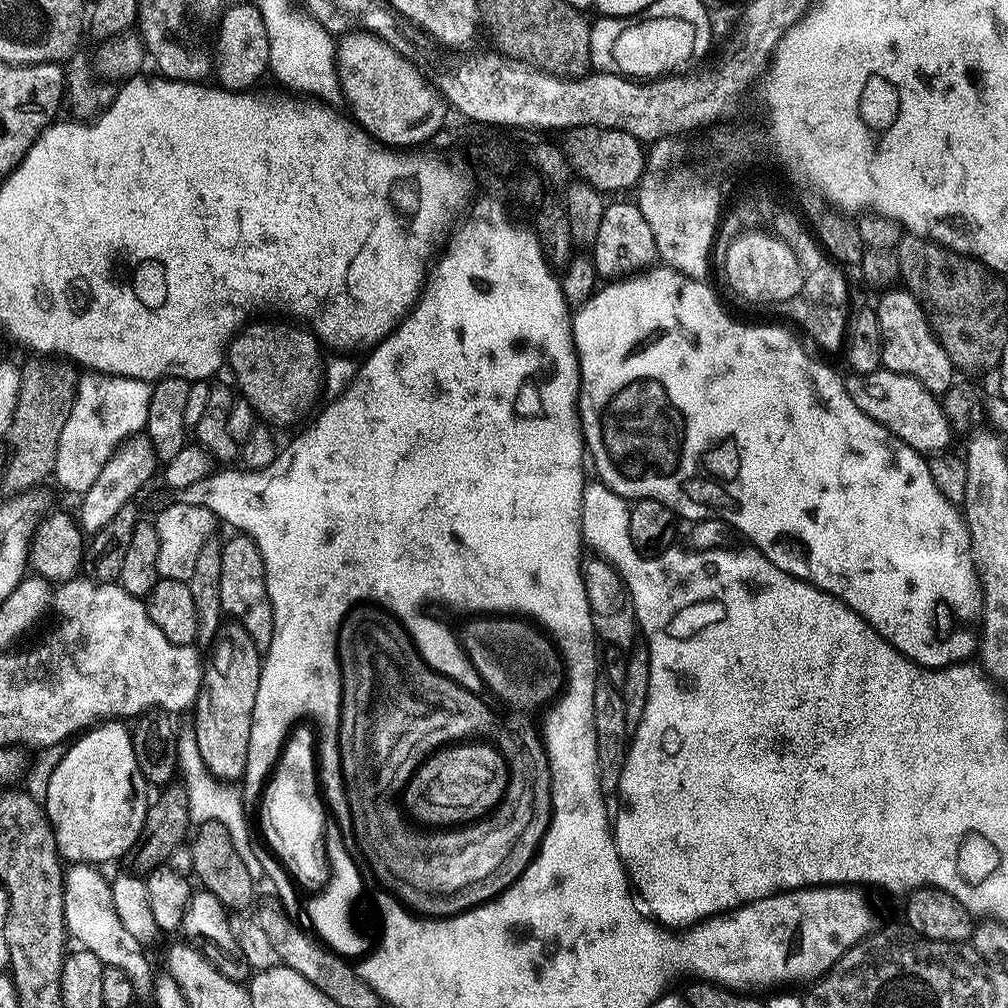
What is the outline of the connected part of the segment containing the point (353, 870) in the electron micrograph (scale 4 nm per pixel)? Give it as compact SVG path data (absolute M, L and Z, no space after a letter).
M334 820L325 823L324 849L327 854L329 881L308 904L308 918L316 930L315 935L335 954L345 957L363 957L370 945L358 934L350 922L352 906L361 890L362 880L358 868L346 848L346 837L341 834L340 825Z

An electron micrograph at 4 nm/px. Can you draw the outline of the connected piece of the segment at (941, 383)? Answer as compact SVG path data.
M900 286L885 291L881 296L884 297L881 298L880 304L875 305L875 310L878 314L878 326L882 326L883 367L887 371L922 382L922 386L926 386L926 390L933 394L947 394L953 391L952 359L932 332L932 323L928 320L928 314L919 298Z

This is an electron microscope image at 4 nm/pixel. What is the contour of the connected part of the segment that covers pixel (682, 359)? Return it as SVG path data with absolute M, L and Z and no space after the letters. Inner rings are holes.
M653 266L653 267L651 267L651 268L649 268L649 269L647 269L647 270L645 270L645 271L642 271L642 272L638 272L638 273L635 273L635 274L633 274L633 275L630 275L630 276L626 276L626 277L623 277L623 278L616 278L616 279L613 279L613 280L612 280L612 281L611 281L611 282L608 282L608 283L605 283L605 284L608 284L608 285L606 285L606 286L605 286L605 288L604 288L604 285L603 285L603 286L600 286L600 287L597 287L597 289L596 289L596 291L595 291L595 292L593 292L593 294L592 294L592 296L591 296L591 298L589 298L589 299L588 299L588 300L587 300L587 301L586 301L586 302L585 302L585 303L584 303L584 304L581 304L581 305L579 305L579 307L577 307L577 308L576 308L576 309L575 309L575 312L574 312L574 315L573 315L573 316L572 316L572 343L573 343L573 345L574 345L574 347L575 347L575 349L576 349L576 357L577 357L577 358L578 358L578 362L579 362L579 363L580 363L580 403L579 403L579 405L578 405L578 411L579 411L579 414L580 414L580 430L581 430L581 432L583 432L583 433L584 433L584 443L585 443L585 445L586 445L586 452L587 452L587 455L588 455L588 456L589 456L589 457L590 457L590 460L591 460L591 463L592 463L592 460L593 460L593 462L594 462L594 463L596 463L596 472L597 472L597 474L598 474L598 475L600 475L600 480L601 480L601 482L602 482L602 483L604 483L604 484L605 484L605 486L606 486L606 487L608 487L608 488L609 488L609 490L610 490L610 491L612 491L612 492L617 492L617 494L618 494L618 495L620 495L620 496L629 496L629 498L630 498L630 499L629 499L629 501L632 501L632 502L635 502L635 501L637 501L637 500L657 500L657 501L658 501L658 502L662 502L662 503L663 503L663 504L665 504L665 505L666 505L666 506L670 506L670 510L671 510L671 511L672 511L672 512L675 512L675 513L676 513L676 515L677 515L677 517L679 517L679 519L680 519L680 520L681 520L681 521L684 521L684 520L688 520L688 521L687 521L687 522L697 522L697 521L699 521L699 520L706 520L706 519L720 519L720 520L724 520L724 521L725 521L725 522L726 522L726 523L728 523L728 524L729 524L729 526L730 526L730 527L732 527L732 529L733 529L733 530L735 530L735 531L736 531L736 532L737 532L737 533L739 533L739 535L740 535L740 532L741 532L741 534L742 534L742 535L744 535L744 536L745 536L745 538L746 538L746 539L748 539L748 540L749 540L749 542L750 542L750 543L752 543L752 544L749 544L749 545L751 545L751 547L752 547L752 548L753 548L753 549L755 549L755 551L757 551L757 552L759 552L759 553L760 553L760 555L761 555L761 556L764 556L764 557L765 557L765 558L767 558L767 559L768 559L768 560L769 560L769 562L771 562L771 563L772 563L772 564L773 564L773 565L774 565L774 566L778 566L778 570L782 570L782 571L783 571L783 572L785 572L785 573L786 573L786 574L790 574L790 575L791 575L791 576L797 576L797 577L798 577L798 579L800 579L800 580L807 580L807 581L808 581L808 583L809 583L809 584L812 584L812 585L813 585L813 586L814 586L814 587L815 587L815 588L821 588L821 590L823 590L823 592L829 592L829 593L830 593L830 594L831 594L831 596L837 596L837 598L839 598L839 599L840 599L840 600L841 600L841 601L842 601L842 602L843 602L843 604L845 604L845 605L846 605L846 606L847 606L847 607L848 607L848 608L849 608L849 609L850 609L850 610L854 610L854 611L855 611L855 612L857 612L857 614L858 614L858 615L859 615L859 616L860 616L860 617L861 617L861 618L863 618L863 620L864 620L864 621L865 621L865 622L866 622L866 623L868 623L868 625L870 625L870 626L871 626L871 628L872 628L872 629L874 629L874 630L875 630L875 632L876 632L876 633L877 633L877 634L879 634L879 635L880 635L880 636L881 636L881 638L882 638L882 639L883 639L883 640L885 640L885 641L886 641L886 642L890 642L890 643L891 643L891 644L893 644L893 646L895 646L895 647L896 647L896 649L897 649L897 650L898 650L898 651L899 651L899 652L901 652L901 653L902 653L902 654L903 654L903 656L905 656L905 657L906 657L906 658L907 658L907 659L908 659L908 660L912 660L912 661L913 661L913 662L915 662L915 664L918 664L918 665L920 665L920 667L921 667L921 668L947 668L947 667L948 667L948 665L950 665L950 664L959 664L959 663L961 663L961 662L964 662L964 661L967 661L967 660L968 660L968 659L969 659L969 657L971 657L971 656L968 656L968 655L970 655L970 654L971 654L971 652L972 652L972 655L973 655L973 653L975 653L975 652L976 652L976 651L977 651L977 648L978 648L978 628L977 628L977 625L976 625L976 623L977 623L977 621L979 621L979 618L980 618L980 613L981 613L981 611L982 611L982 597L981 597L981 595L980 595L980 582L979 582L979 580L977 580L977 579L976 579L976 568L975 568L975 567L974 567L974 565L973 565L973 564L972 564L972 547L971 547L971 546L970 546L970 534L969 534L969 533L968 533L968 528L967 528L967 526L965 526L965 524L964 524L964 517L963 517L963 515L962 515L962 512L961 512L961 509L960 509L960 508L959 508L959 507L957 507L957 505L954 505L954 504L952 504L952 503L951 503L951 502L950 502L950 501L949 501L949 500L948 500L948 499L946 499L946 497L944 497L944 495L943 495L943 494L942 494L942 490L938 490L938 486L934 486L934 478L933 478L933 477L932 477L932 475L931 475L931 474L930 474L930 470L929 470L929 469L928 469L928 460L927 460L927 459L925 459L925 457L924 457L924 456L923 456L923 455L921 455L921 453L919 453L919 452L915 452L915 451L914 451L914 450L913 450L913 449L912 449L912 448L911 448L911 447L910 447L910 446L909 446L909 445L908 445L908 444L907 444L907 443L906 443L906 442L902 442L902 441L901 441L901 440L899 440L899 439L898 439L898 438L897 438L897 437L896 437L896 436L895 436L895 434L894 434L894 433L892 433L892 432L891 432L891 430L889 430L889 428L884 428L884 427L883 427L883 426L882 426L882 425L881 425L881 424L879 424L879 423L878 423L878 422L874 422L874 418L870 418L870 417L869 417L869 416L867 416L867 415L866 415L866 414L862 414L862 410L858 410L858 406L857 406L857 405L856 405L856 404L855 404L855 403L854 403L854 402L853 402L853 400L852 400L852 399L851 399L851 398L850 398L850 394L849 394L849 393L848 393L848 391L847 391L847 390L846 390L846 386L845 386L845 385L844 385L844 376L843 376L843 375L841 375L841 373L839 373L839 374L838 374L838 373L836 373L836 372L835 372L835 370L834 370L834 369L832 369L832 368L831 368L831 366L830 366L830 365L828 365L828 364L823 364L823 362L822 362L822 361L820 361L820 360L815 360L815 358L814 358L814 357L812 357L812 356L811 356L811 354L810 354L810 353L808 353L808 352L807 352L807 350L806 350L806 349L804 349L804 348L803 348L803 346L802 346L802 345L800 345L800 344L799 344L799 342L798 342L798 341L796 341L796 340L795 340L795 338L794 338L794 337L792 337L792 336L791 336L791 334L790 334L790 333L788 333L788 332L787 332L787 330L786 330L786 329L784 329L784 328L775 328L775 326L774 326L774 325L772 325L772 324L739 324L739 322L738 322L738 321L736 321L736 320L731 320L731 318L730 318L730 317L728 317L728 316L727 316L727 314L726 314L726 313L724 313L724 308L723 308L723 306L722 306L722 305L720 305L720 300L719 300L719 298L718 298L718 297L716 297L716 296L715 296L715 294L714 294L714 293L712 293L712 292L711 292L711 290L710 290L710 289L708 289L708 288L707 288L707 287L708 287L708 286L709 286L709 285L708 285L708 284L707 284L707 283L705 283L705 281L702 281L702 280L689 280L689 279L688 279L688 277L686 277L686 276L684 276L684 275L683 275L683 274L681 274L681 272L676 272L676 271L675 271L675 270L673 270L673 268L669 268L669 267L667 267L667 266Z

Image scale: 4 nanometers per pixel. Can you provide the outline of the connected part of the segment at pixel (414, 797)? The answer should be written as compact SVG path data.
M476 741L440 748L415 769L404 788L402 802L417 823L430 828L466 824L485 817L502 801L508 785L506 759L495 745Z

